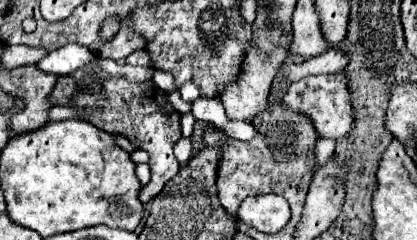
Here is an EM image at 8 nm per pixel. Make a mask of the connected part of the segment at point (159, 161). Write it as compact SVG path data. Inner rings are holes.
M96 66L80 68L78 72L74 72L74 76L84 76L84 72L96 72L96 76L104 76L104 88L96 96L80 96L80 100L76 104L70 104L70 106L76 106L76 108L102 108L102 112L92 114L88 118L88 122L92 122L94 126L98 126L98 128L102 128L110 134L120 132L122 136L126 136L130 140L132 146L136 146L138 150L148 152L148 158L150 158L148 166L150 166L152 178L146 186L142 186L140 196L138 196L138 200L142 204L146 204L154 196L158 196L160 190L164 188L164 184L172 176L176 176L176 172L180 170L180 162L172 154L172 144L182 136L182 132L180 132L180 114L166 102L166 94L154 82L132 84L122 76L108 76Z

